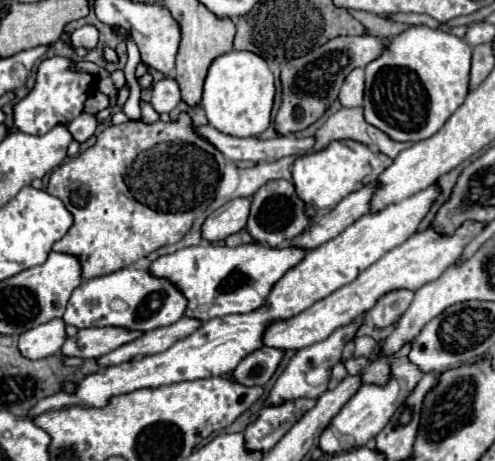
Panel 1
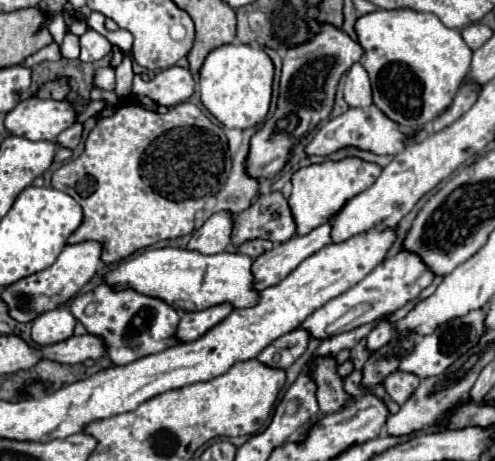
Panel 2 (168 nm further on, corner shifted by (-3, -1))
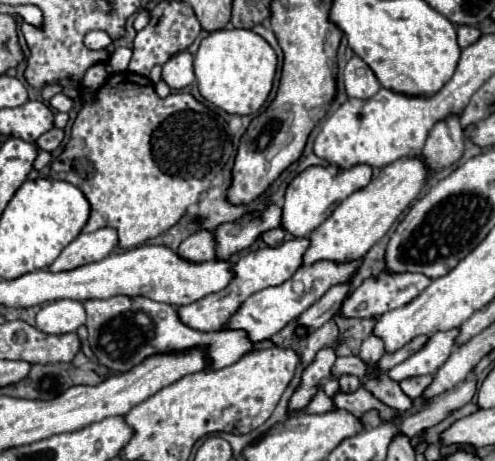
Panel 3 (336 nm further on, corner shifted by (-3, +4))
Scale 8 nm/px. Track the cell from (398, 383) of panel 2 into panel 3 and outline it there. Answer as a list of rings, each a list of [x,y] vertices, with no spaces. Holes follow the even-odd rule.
[[[420,375],[420,377],[408,377],[400,381],[398,385],[410,399],[418,399],[430,381],[432,381],[432,375]]]

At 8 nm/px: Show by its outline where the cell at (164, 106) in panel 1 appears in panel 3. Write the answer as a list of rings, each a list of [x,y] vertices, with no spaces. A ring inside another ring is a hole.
[[[182,51],[182,55],[174,55],[162,67],[162,81],[172,91],[182,91],[190,83],[194,83],[194,69],[192,69],[192,55]]]

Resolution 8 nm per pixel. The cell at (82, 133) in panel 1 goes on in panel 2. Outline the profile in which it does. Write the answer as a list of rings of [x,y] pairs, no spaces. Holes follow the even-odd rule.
[[[74,124],[74,126],[66,128],[62,134],[58,134],[58,138],[56,138],[56,146],[74,150],[74,148],[78,146],[80,138],[82,138],[82,124]]]

